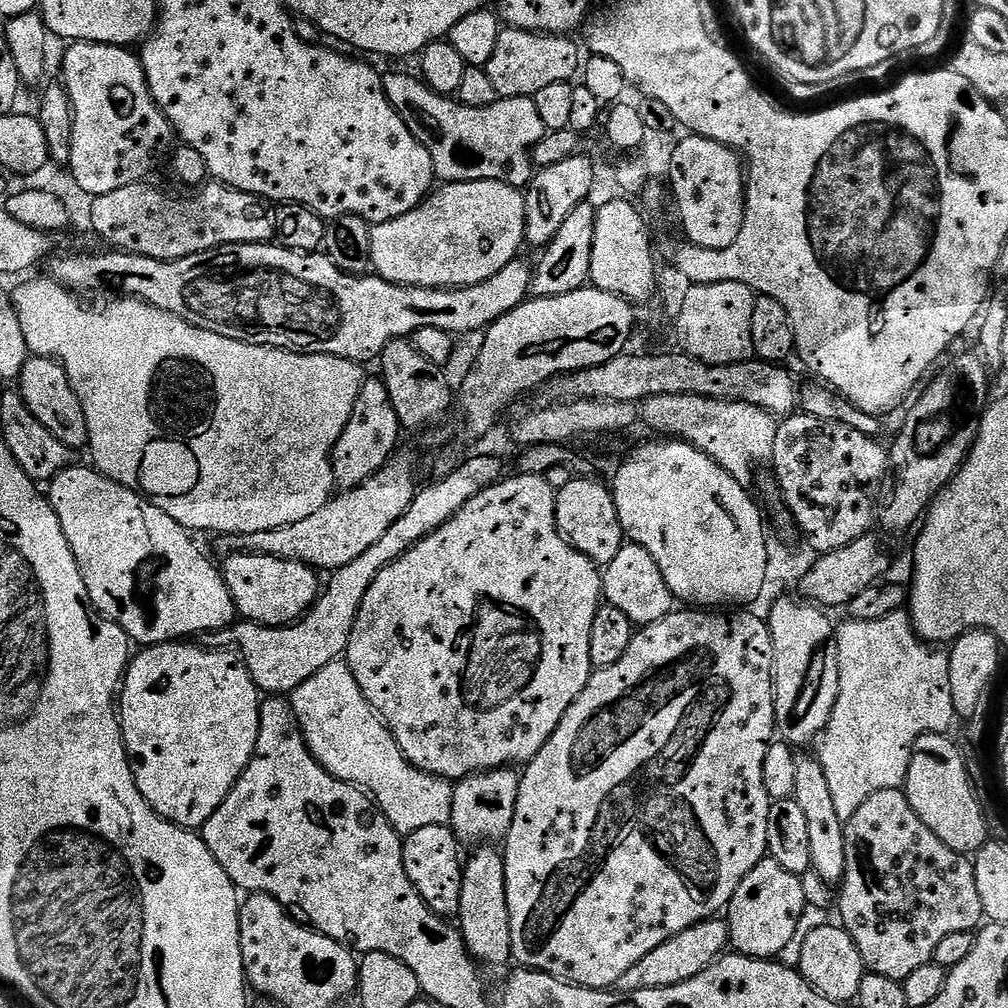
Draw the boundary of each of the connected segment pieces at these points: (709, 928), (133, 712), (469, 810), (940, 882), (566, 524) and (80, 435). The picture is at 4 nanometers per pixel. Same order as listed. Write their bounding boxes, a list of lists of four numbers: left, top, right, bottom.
[[619,919,729,991],[118,642,262,829],[451,767,520,846],[838,789,985,982],[556,478,626,566],[19,354,87,450]]

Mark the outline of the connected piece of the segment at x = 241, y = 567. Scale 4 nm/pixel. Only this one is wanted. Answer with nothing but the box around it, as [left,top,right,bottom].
[222,552,322,628]

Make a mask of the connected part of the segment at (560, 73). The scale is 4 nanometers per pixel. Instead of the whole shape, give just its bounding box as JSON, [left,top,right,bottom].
[483,27,582,98]

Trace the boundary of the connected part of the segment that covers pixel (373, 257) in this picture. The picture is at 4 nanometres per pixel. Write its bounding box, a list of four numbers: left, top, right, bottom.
[369,180,526,288]

